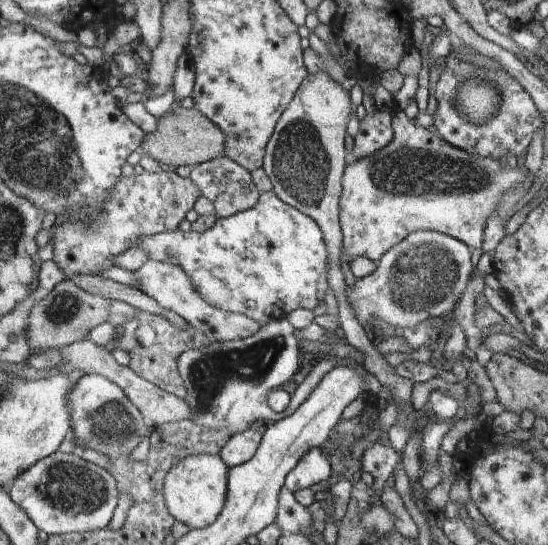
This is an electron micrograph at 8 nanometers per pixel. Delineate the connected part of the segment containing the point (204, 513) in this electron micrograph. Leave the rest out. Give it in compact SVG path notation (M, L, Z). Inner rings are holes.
M191 455L177 463L169 471L164 486L166 503L175 519L191 529L204 529L216 523L228 499L230 471L221 455Z

